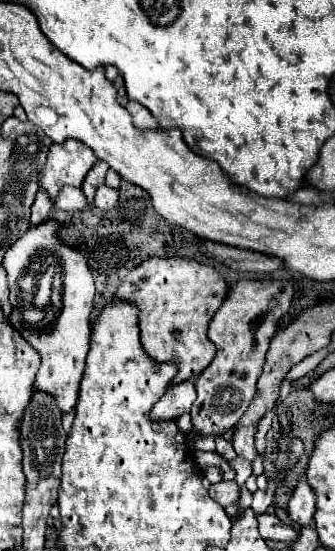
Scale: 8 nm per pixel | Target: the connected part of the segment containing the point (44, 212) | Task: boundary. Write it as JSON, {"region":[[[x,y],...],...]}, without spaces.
{"region":[[[38,191],[36,201],[32,205],[32,217],[30,217],[30,227],[36,227],[38,223],[46,223],[50,217],[52,201],[46,199],[46,191]]]}

